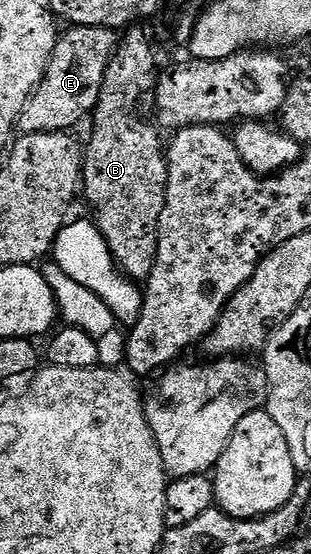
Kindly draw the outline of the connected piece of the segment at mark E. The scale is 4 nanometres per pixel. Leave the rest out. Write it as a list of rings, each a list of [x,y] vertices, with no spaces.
[[[77,25],[68,30],[64,37],[62,34],[56,40],[55,50],[49,59],[47,70],[43,72],[41,83],[21,111],[17,126],[20,134],[66,133],[94,114],[105,71],[115,53],[117,37],[112,30],[102,25]]]

